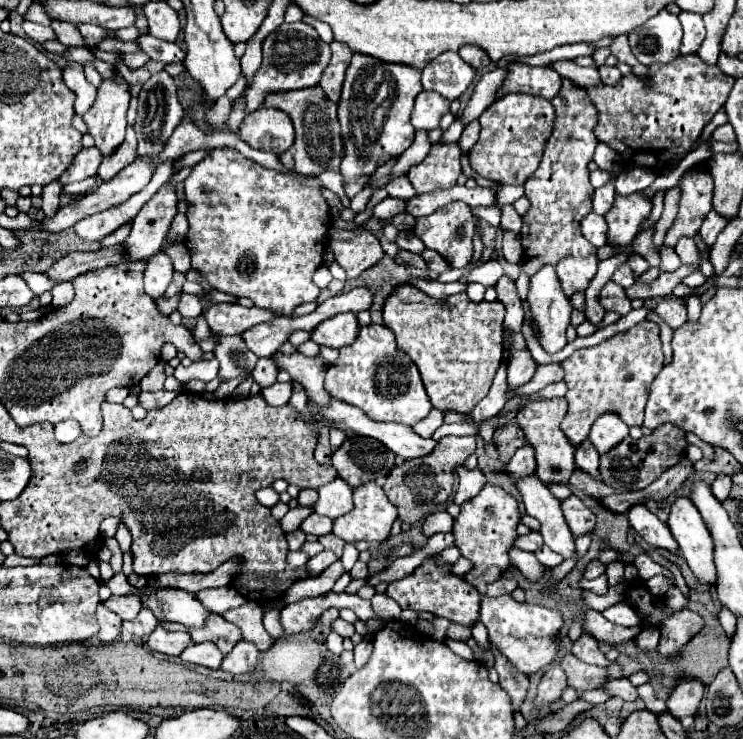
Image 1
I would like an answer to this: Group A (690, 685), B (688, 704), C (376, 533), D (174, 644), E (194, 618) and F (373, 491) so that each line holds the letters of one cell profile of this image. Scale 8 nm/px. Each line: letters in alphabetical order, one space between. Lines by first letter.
A B
C F
D
E

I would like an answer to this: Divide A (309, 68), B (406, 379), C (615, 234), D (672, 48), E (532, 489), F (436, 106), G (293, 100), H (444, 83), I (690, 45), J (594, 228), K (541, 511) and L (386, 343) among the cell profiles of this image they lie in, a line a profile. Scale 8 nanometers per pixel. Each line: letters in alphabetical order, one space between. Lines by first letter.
A
B L
C
D
E K
F
G
H
I
J

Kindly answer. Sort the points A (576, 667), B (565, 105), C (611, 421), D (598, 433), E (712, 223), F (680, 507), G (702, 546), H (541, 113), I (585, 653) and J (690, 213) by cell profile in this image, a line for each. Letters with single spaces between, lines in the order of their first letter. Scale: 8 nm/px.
A
B
C D
E
F G
H
I
J

